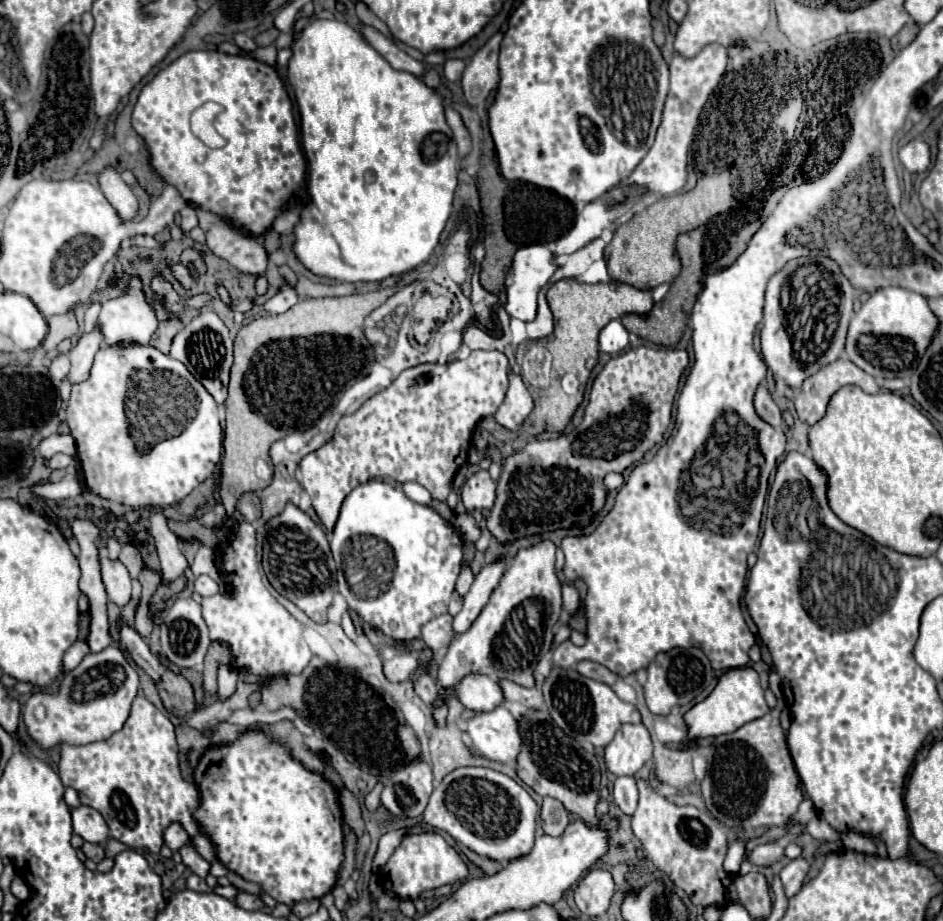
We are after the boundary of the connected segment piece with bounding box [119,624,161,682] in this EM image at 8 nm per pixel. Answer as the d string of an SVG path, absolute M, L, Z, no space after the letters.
M127 624L121 626L119 630L119 640L125 646L127 654L135 660L135 664L139 668L143 668L155 682L159 682L159 674L161 674L161 662L153 656L153 652L149 650L149 646L143 642L143 638Z

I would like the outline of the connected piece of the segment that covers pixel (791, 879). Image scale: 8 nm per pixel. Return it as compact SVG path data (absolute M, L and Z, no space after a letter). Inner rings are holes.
M795 858L795 860L791 860L791 862L781 870L779 876L781 876L781 882L783 882L783 886L785 886L787 898L791 898L793 894L799 892L801 884L803 884L803 878L807 876L809 868L811 868L811 862L809 862L809 860L805 860L805 858Z

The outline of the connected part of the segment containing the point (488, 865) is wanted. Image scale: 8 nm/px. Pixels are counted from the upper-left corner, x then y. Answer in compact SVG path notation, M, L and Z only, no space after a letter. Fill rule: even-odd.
M461 846L461 848L463 848L463 854L467 856L467 860L469 860L469 862L473 862L475 866L479 866L485 874L497 874L497 872L501 870L501 864L499 864L499 862L489 860L489 858L483 858L483 856L479 856L479 854L471 852L471 850L469 850L469 848L465 848L465 846Z

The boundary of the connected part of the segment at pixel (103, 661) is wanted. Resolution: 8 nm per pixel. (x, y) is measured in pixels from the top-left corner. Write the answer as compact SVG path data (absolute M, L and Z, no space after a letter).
M107 646L103 652L87 654L75 670L61 678L55 694L35 692L27 700L23 708L27 734L45 750L57 744L89 744L105 740L125 724L137 688L139 676L117 646Z

